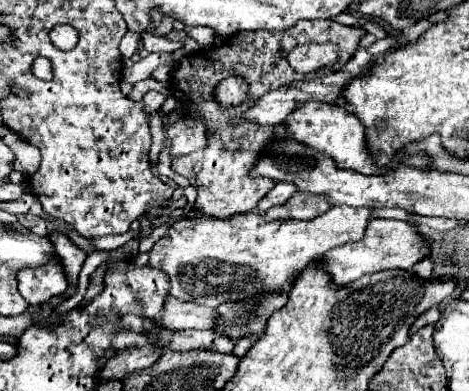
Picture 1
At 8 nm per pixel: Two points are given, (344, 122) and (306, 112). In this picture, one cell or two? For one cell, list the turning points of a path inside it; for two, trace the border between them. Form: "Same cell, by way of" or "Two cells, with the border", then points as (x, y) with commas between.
Same cell, by way of (326, 116)

